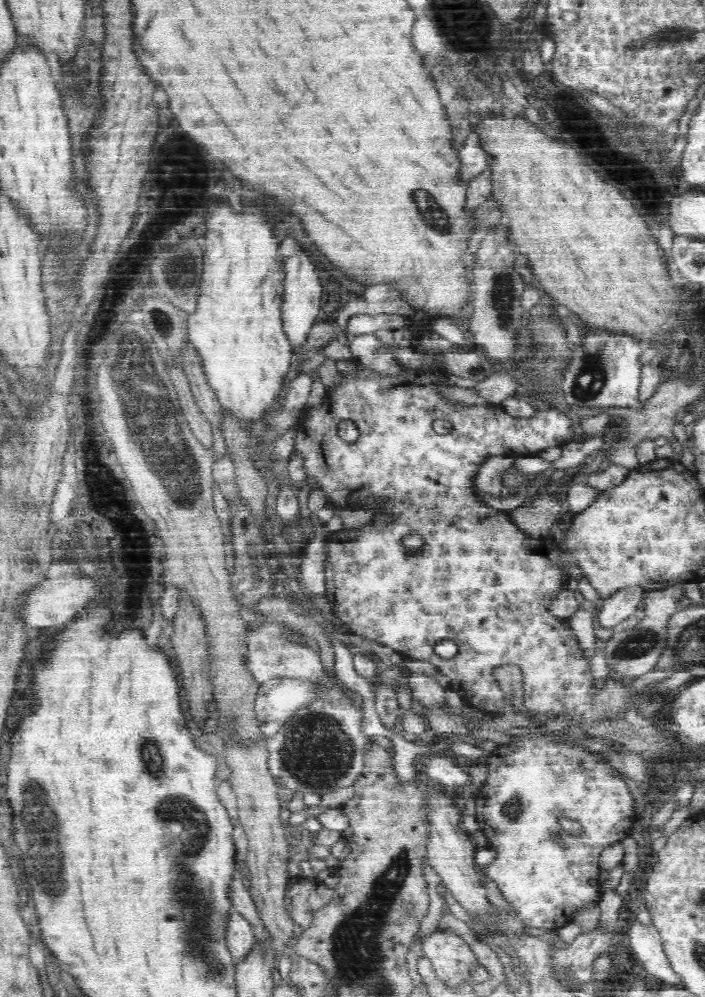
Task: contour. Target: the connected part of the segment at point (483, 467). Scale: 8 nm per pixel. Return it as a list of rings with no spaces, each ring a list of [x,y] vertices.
[[[488,454],[488,456],[484,456],[478,464],[476,486],[495,497],[503,496],[505,491],[502,480],[510,466],[513,466],[514,460],[513,456],[507,454]]]

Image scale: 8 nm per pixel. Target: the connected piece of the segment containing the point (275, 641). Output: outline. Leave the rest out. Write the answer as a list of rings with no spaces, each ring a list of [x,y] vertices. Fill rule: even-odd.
[[[268,621],[264,625],[253,629],[246,638],[248,656],[246,663],[252,677],[260,684],[272,678],[292,678],[298,681],[309,681],[318,678],[322,672],[320,655],[302,643],[290,641],[282,630],[290,633],[282,624]]]

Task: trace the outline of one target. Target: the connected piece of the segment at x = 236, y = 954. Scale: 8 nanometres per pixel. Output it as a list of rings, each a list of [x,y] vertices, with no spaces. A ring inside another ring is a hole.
[[[236,910],[232,912],[228,930],[226,930],[229,949],[233,958],[240,962],[253,954],[257,940],[253,926]]]

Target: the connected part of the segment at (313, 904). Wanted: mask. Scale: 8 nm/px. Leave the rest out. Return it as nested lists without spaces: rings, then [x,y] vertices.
[[[300,876],[289,878],[286,883],[286,898],[290,902],[291,918],[302,929],[311,923],[317,911],[331,903],[336,903],[338,907],[347,904],[339,889]]]

